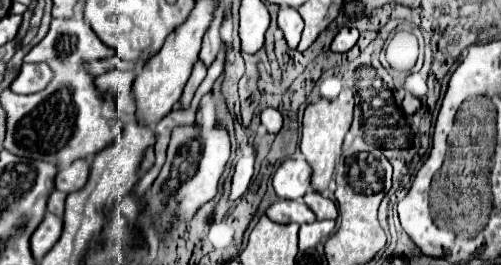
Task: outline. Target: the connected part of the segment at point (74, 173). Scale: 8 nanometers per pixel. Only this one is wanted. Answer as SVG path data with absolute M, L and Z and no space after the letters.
M78 159L56 175L56 189L64 193L74 193L82 189L82 185L86 185L88 175L90 175L90 159Z

